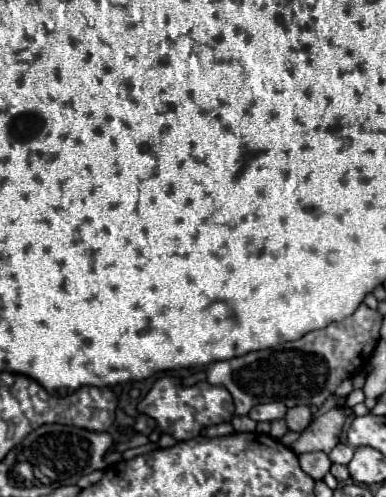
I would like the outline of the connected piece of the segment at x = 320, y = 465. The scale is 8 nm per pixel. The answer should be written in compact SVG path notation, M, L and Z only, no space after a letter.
M309 452L309 454L299 454L299 464L301 468L313 478L313 480L321 480L329 468L331 468L331 460L327 458L325 452Z

